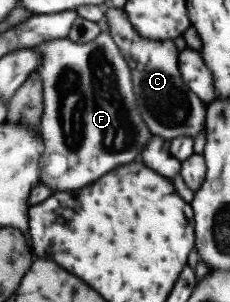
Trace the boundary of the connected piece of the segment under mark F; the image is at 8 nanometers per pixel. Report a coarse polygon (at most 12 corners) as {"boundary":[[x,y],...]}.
{"boundary":[[103,30],[34,46],[52,194],[134,162],[153,132]]}

